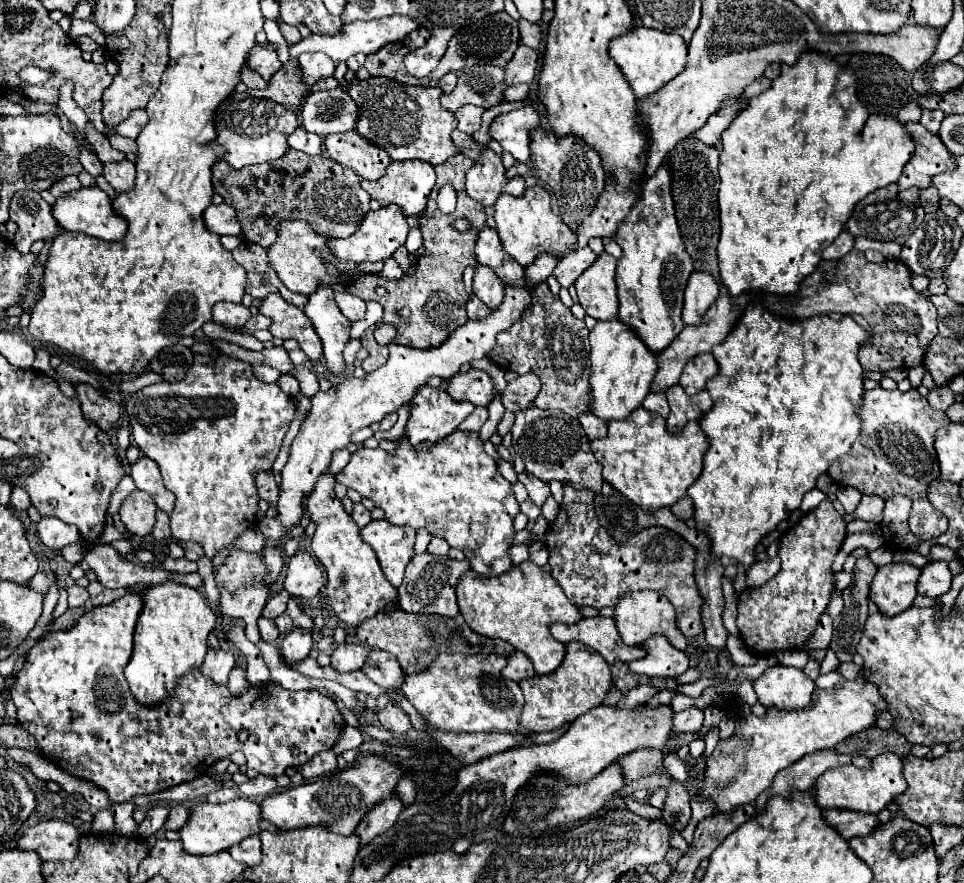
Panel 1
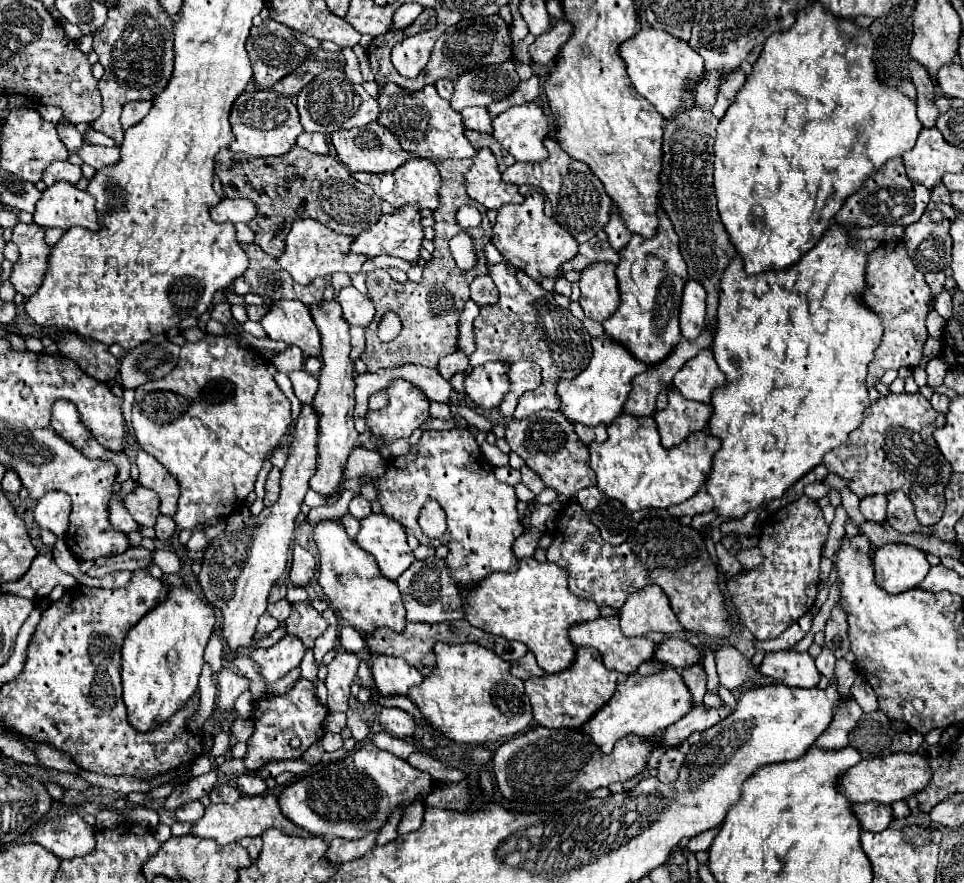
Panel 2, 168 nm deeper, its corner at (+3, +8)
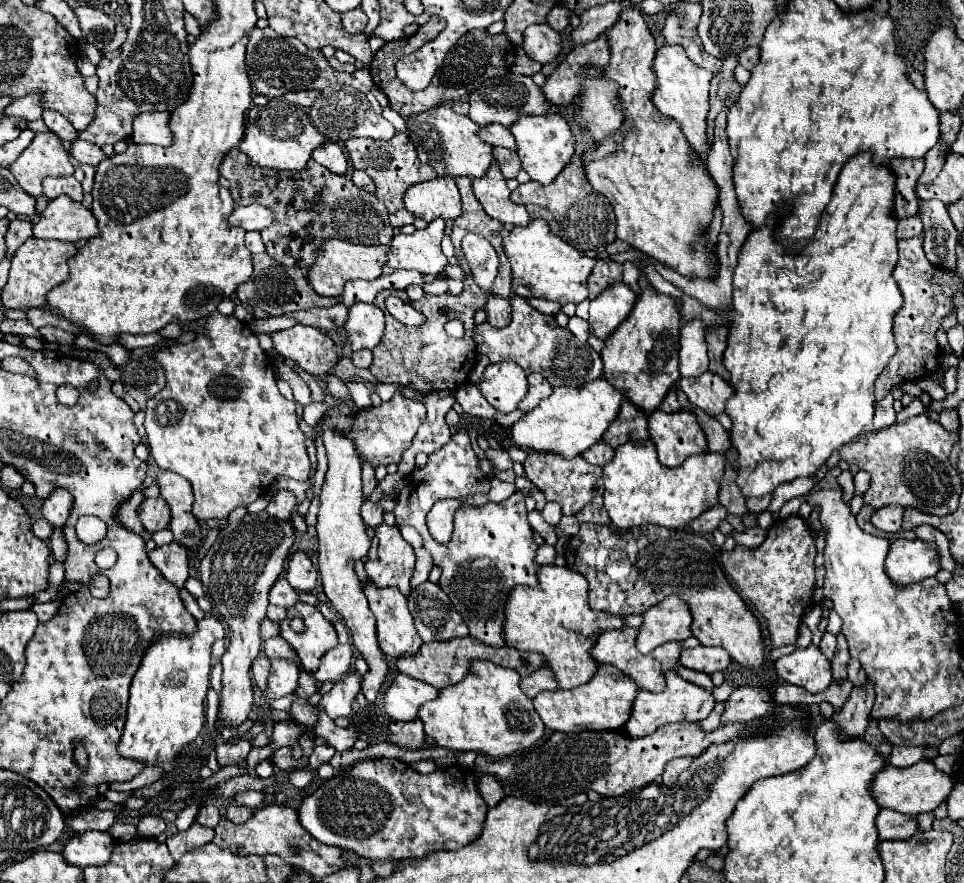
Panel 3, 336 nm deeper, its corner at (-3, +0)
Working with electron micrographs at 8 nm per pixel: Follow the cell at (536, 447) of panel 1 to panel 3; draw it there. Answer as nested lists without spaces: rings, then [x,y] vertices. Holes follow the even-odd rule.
[[[527,452],[525,460],[525,476],[543,490],[545,498],[549,502],[557,502],[563,506],[563,514],[577,514],[587,502],[591,502],[593,496],[603,494],[603,480],[601,480],[601,466],[587,464],[581,456],[575,456],[571,460],[563,460],[561,456],[555,456],[551,452]]]

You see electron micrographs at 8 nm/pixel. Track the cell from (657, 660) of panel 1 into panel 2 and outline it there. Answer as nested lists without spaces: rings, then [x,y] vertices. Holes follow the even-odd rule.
[[[669,638],[669,640],[661,642],[657,646],[657,656],[655,656],[657,662],[663,662],[677,670],[683,670],[685,666],[699,664],[701,658],[703,658],[703,652],[681,638]]]

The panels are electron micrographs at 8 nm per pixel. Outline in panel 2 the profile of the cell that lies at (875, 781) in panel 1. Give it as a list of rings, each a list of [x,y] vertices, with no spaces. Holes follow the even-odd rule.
[[[889,754],[885,758],[865,758],[857,766],[853,766],[845,776],[841,776],[837,790],[845,794],[851,802],[867,802],[875,800],[881,804],[893,804],[897,800],[905,800],[909,796],[915,796],[929,784],[931,780],[931,768],[927,758],[921,754]]]

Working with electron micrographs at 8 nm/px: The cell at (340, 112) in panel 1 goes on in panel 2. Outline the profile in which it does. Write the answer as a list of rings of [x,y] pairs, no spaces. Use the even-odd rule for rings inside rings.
[[[325,70],[313,82],[309,82],[309,86],[305,86],[297,96],[297,108],[305,132],[321,132],[325,136],[343,128],[359,128],[375,122],[381,112],[377,100],[371,98],[361,84],[347,80],[345,72],[341,70]]]

